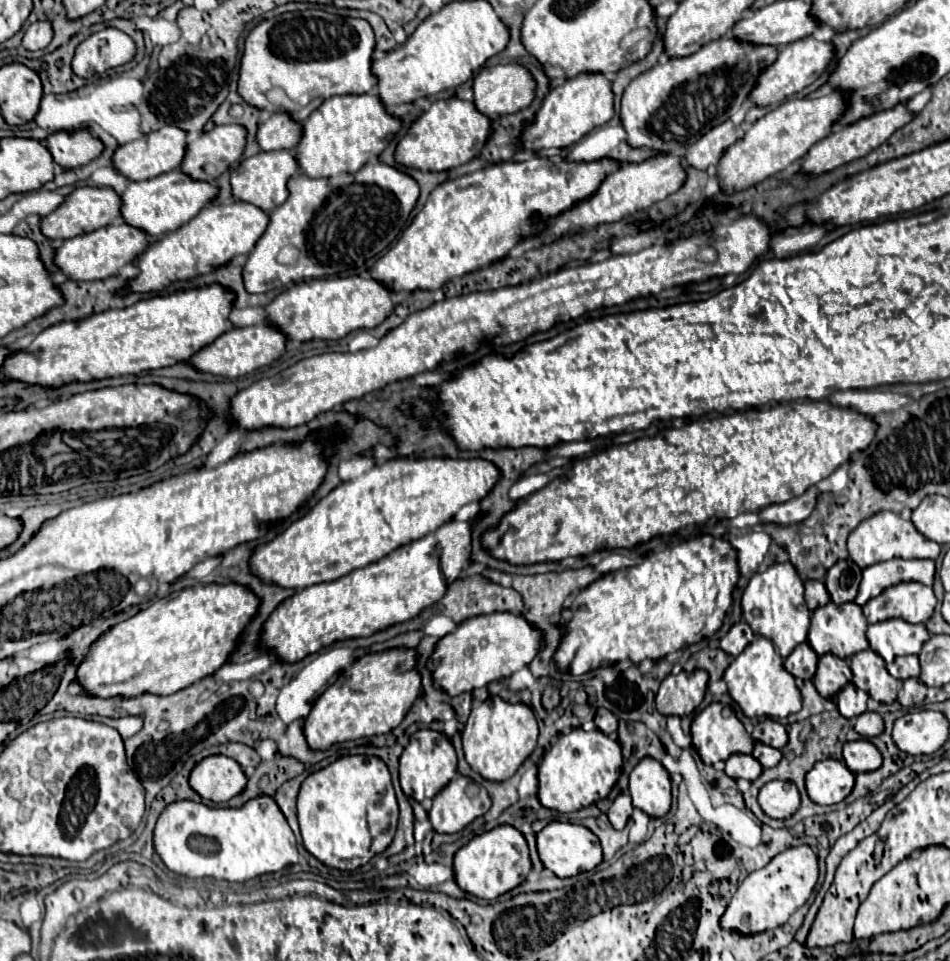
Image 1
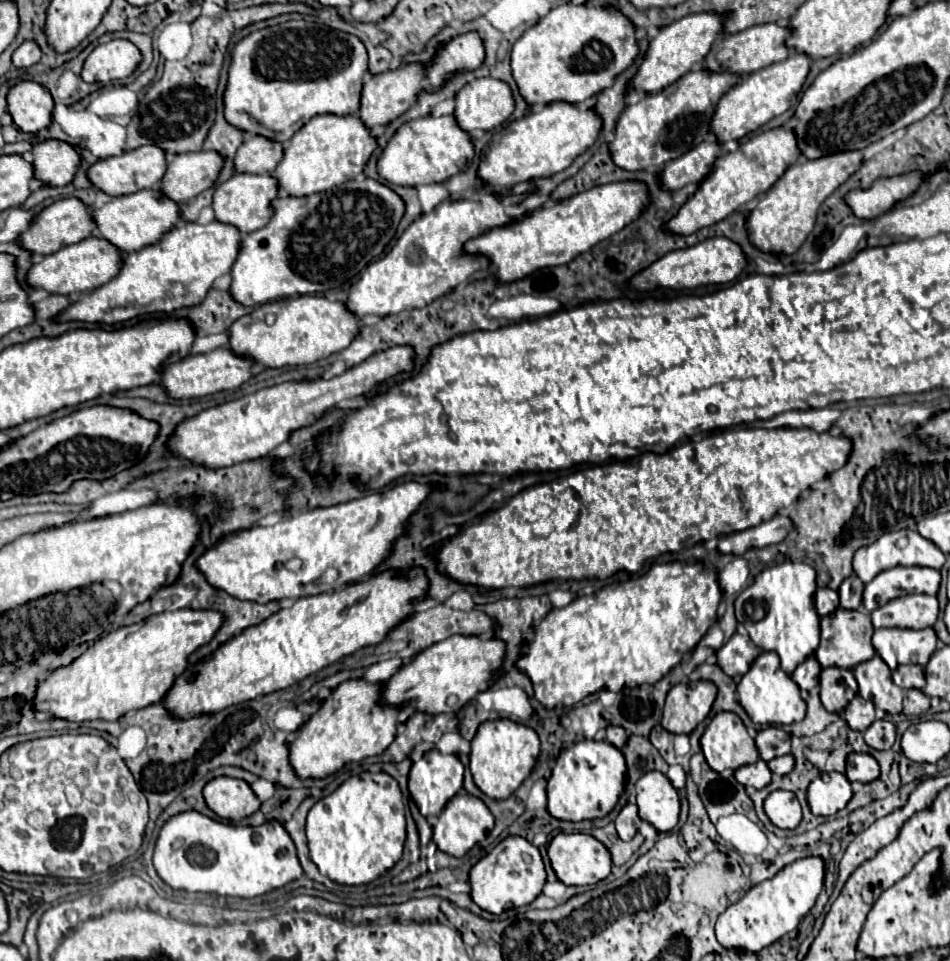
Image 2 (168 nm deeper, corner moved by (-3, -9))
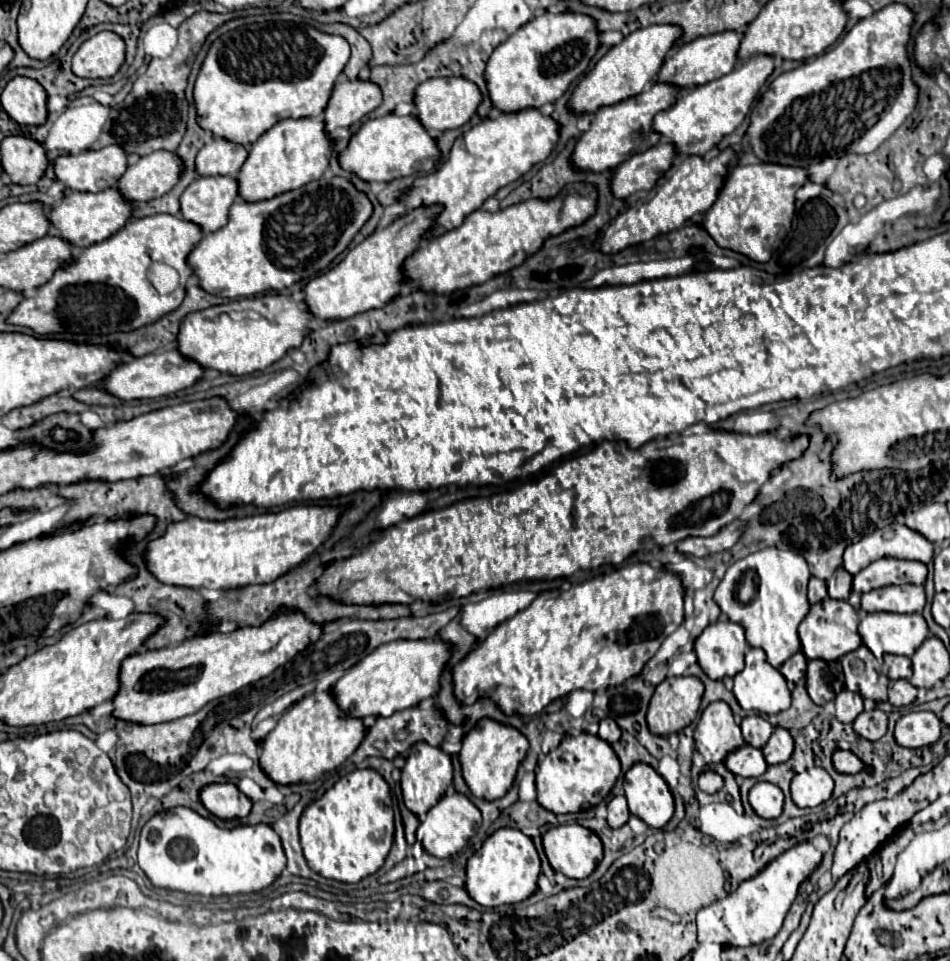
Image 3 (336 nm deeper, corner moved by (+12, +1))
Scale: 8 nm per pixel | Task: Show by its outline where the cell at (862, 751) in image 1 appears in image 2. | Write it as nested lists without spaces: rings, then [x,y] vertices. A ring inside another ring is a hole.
[[[850,754],[846,762],[846,776],[850,782],[872,782],[880,776],[880,766],[870,754]]]

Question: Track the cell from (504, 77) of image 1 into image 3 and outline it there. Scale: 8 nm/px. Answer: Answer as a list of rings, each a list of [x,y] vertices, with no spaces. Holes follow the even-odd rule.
[[[449,76],[449,78],[433,78],[427,80],[425,84],[421,84],[417,88],[417,96],[415,96],[415,106],[417,106],[417,118],[421,120],[421,124],[429,130],[429,132],[443,132],[443,130],[453,130],[459,128],[463,124],[467,124],[479,104],[483,102],[483,94],[479,90],[479,86],[463,76]]]

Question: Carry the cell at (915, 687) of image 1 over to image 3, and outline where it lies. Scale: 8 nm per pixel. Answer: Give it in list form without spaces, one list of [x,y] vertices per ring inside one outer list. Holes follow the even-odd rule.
[[[907,680],[889,682],[889,704],[891,706],[909,706],[917,696],[917,688]]]

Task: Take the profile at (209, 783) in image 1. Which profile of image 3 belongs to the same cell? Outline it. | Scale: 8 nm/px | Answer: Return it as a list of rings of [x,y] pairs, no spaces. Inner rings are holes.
[[[233,782],[203,786],[201,802],[211,814],[223,820],[243,818],[251,810],[251,800]]]

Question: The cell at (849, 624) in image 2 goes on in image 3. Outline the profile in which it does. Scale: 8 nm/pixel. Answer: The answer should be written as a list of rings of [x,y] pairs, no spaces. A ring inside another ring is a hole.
[[[825,598],[825,600],[813,604],[807,618],[799,626],[799,638],[801,638],[803,654],[809,660],[821,658],[821,660],[831,662],[831,660],[841,658],[847,652],[857,650],[861,646],[861,636],[857,632],[857,624],[859,624],[859,614],[845,600]]]

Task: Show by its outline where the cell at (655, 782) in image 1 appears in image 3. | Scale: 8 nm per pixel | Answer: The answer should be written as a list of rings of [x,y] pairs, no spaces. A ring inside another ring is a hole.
[[[633,764],[625,774],[625,798],[629,802],[631,814],[639,816],[651,828],[663,828],[673,816],[673,796],[667,788],[667,782],[649,766],[649,764]]]

